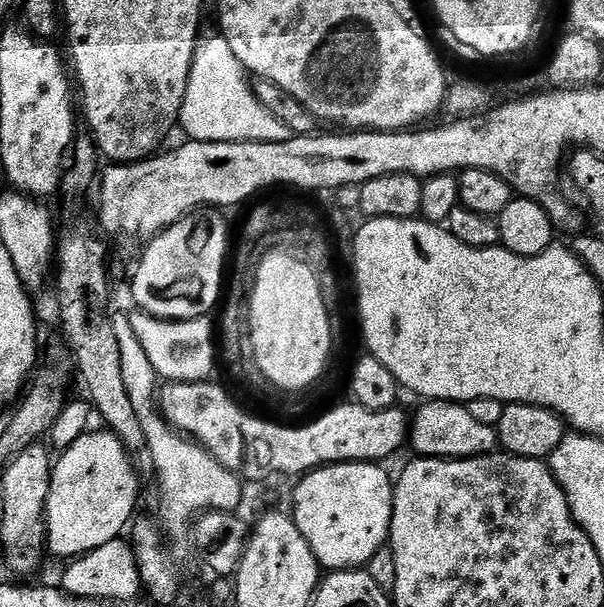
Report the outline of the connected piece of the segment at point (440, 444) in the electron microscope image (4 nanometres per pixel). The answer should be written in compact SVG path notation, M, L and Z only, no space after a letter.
M426 400L421 403L415 414L412 414L409 445L414 445L414 454L424 458L481 458L483 454L492 454L499 449L498 431L488 424L479 424L466 411L461 402L436 402Z

